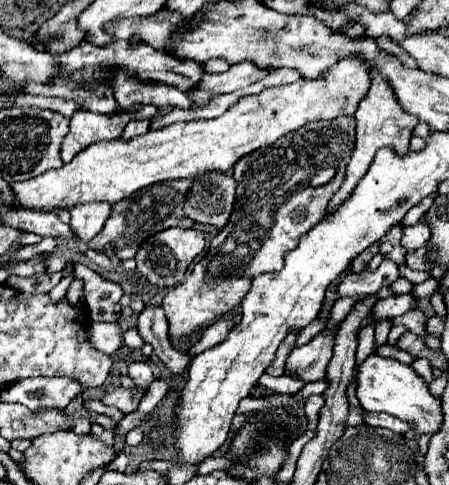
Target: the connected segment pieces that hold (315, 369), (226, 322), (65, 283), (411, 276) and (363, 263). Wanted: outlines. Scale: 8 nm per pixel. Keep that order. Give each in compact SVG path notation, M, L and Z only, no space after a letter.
M339 326L323 330L311 342L301 348L295 348L287 360L287 374L295 376L301 382L317 382L325 376L325 368L333 354L333 342Z
M221 318L217 322L213 322L209 328L205 328L205 332L201 334L201 338L189 348L189 356L193 358L197 352L207 350L209 346L217 346L217 342L223 342L223 338L227 338L229 330L233 328L233 320L231 318Z
M69 274L69 276L63 276L63 280L49 292L49 298L51 300L55 300L55 302L61 302L61 298L65 296L65 292L67 292L67 288L69 288L69 284L71 284L71 280L73 280L75 276L73 274Z
M401 264L399 270L401 270L401 276L407 278L409 282L413 282L413 284L421 284L429 278L429 272L415 272L415 270L409 270L405 264Z
M375 244L375 246L371 246L367 252L359 254L359 258L355 258L353 264L351 264L353 272L361 272L361 270L365 270L365 268L367 268L367 262L377 254L377 250L379 250L379 244Z

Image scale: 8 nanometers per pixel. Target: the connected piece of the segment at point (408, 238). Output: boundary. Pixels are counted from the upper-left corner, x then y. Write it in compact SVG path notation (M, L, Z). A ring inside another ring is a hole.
M413 224L413 226L405 226L403 228L403 236L401 236L401 246L405 250L417 250L421 248L427 240L431 238L431 230L427 224Z

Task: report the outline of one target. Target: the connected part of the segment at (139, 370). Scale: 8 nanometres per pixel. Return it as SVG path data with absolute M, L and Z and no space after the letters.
M131 362L129 364L129 376L133 378L133 382L139 386L139 388L149 388L149 384L155 380L153 374L151 374L151 368L149 364L145 362Z

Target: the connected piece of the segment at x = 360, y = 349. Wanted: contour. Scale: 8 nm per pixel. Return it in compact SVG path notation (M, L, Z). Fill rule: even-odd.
M367 326L359 332L359 346L357 346L357 362L355 364L361 364L373 350L373 342L375 342L375 326Z

